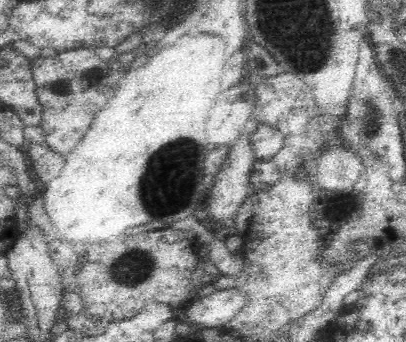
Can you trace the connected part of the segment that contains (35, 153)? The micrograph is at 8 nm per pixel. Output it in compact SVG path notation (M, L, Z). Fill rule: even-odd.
M33 136L20 158L25 164L29 182L44 184L61 171L65 156L54 152L46 142Z

